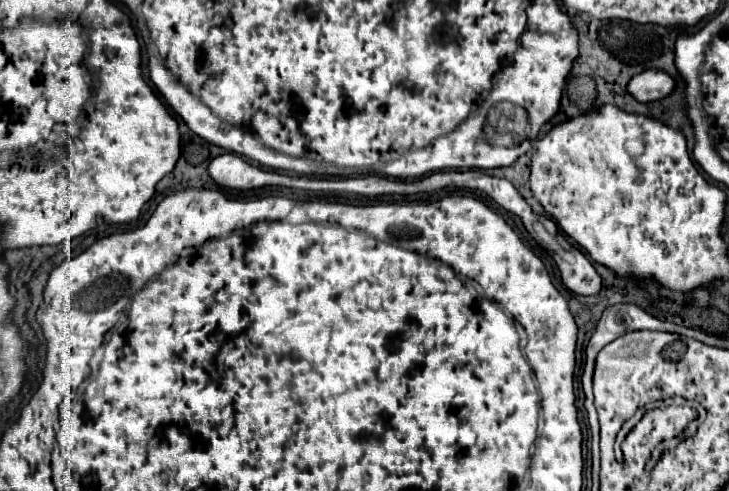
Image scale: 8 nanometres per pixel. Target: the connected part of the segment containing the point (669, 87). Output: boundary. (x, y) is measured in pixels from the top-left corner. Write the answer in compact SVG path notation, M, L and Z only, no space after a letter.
M646 70L634 76L634 80L630 80L628 84L630 94L638 102L652 102L652 100L666 98L672 94L674 88L676 88L674 78L662 70Z

